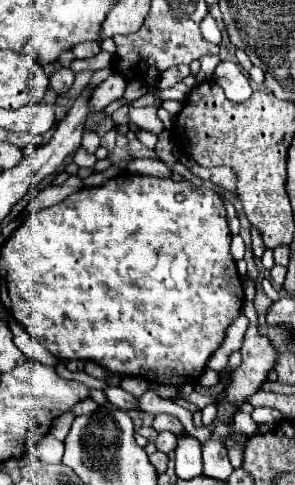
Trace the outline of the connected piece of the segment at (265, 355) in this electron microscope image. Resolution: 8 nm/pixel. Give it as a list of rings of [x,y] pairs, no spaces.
[[[244,300],[242,314],[250,320],[250,326],[248,326],[248,330],[246,330],[244,344],[242,344],[242,348],[240,348],[242,363],[232,372],[234,376],[232,376],[232,384],[226,388],[226,398],[222,398],[222,400],[218,402],[218,418],[216,418],[216,420],[222,420],[222,422],[228,422],[230,416],[236,412],[236,408],[238,408],[248,396],[252,396],[252,394],[260,388],[260,384],[266,380],[268,372],[274,368],[274,362],[276,362],[276,352],[274,352],[274,348],[270,346],[268,338],[258,332],[258,314],[252,301]]]

